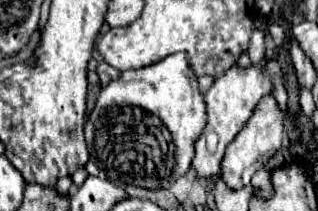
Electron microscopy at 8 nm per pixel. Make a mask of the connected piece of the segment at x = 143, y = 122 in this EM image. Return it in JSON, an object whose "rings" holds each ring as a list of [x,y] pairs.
{"rings":[[[174,53],[166,59],[142,67],[124,71],[112,85],[102,87],[98,101],[86,121],[86,143],[90,159],[100,171],[114,183],[138,185],[146,189],[170,187],[180,175],[190,169],[192,145],[206,125],[206,101],[198,87],[198,77],[190,67],[190,57],[186,53]]]}

